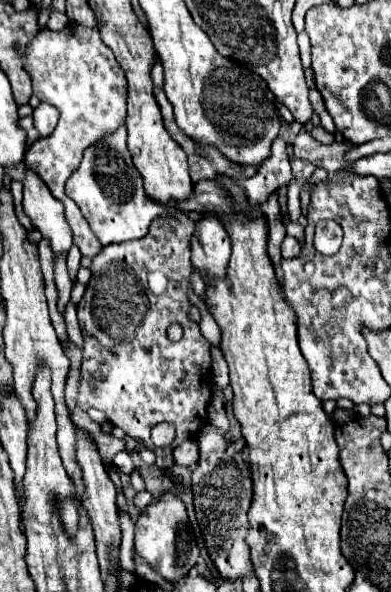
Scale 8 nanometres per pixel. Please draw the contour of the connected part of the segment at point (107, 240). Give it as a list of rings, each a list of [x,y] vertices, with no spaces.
[[[124,126],[86,148],[80,166],[66,180],[66,194],[78,204],[102,246],[144,238],[150,222],[162,214],[162,204],[146,196],[142,176],[132,164],[132,156],[126,148]]]

